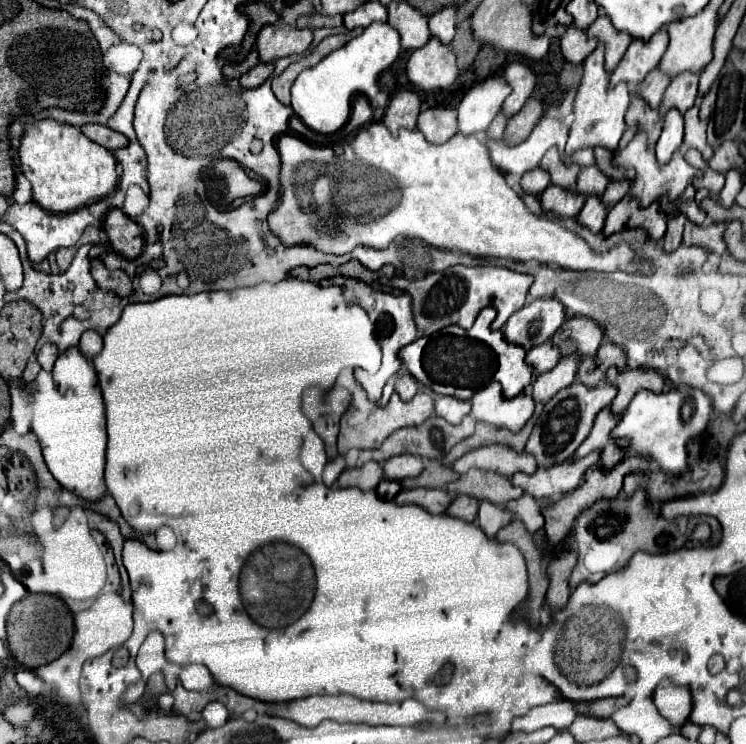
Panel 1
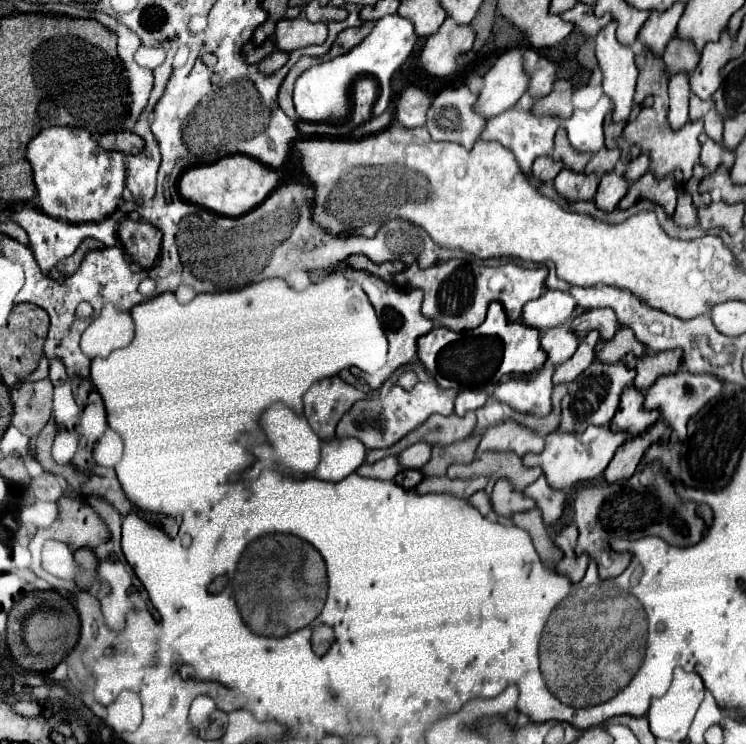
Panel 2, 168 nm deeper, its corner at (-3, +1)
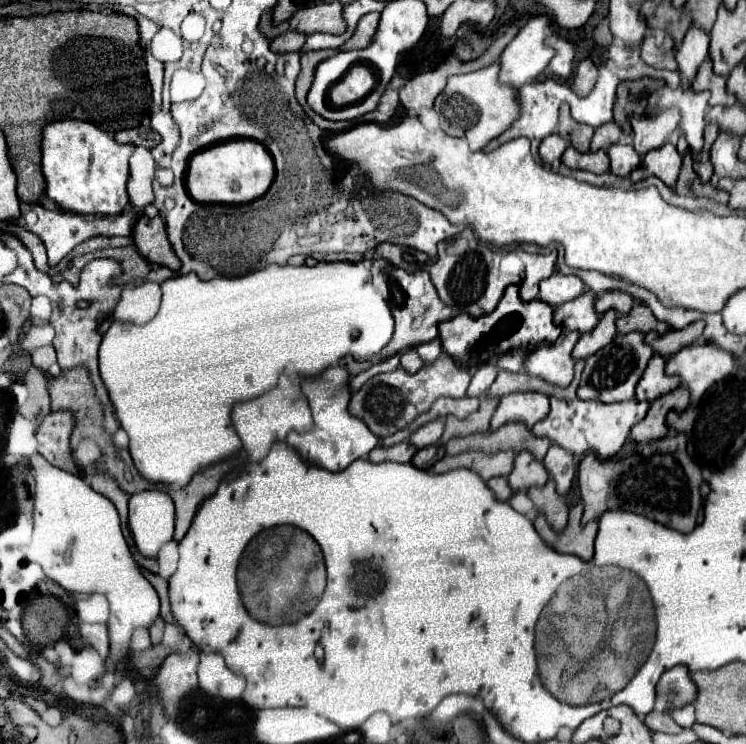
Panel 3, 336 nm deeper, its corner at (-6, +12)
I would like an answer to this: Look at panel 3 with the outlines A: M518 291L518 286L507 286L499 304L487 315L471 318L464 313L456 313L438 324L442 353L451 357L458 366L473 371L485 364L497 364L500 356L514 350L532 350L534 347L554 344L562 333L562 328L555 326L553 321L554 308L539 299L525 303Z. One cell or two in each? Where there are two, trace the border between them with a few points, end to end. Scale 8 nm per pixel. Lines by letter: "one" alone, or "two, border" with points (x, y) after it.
A: one

